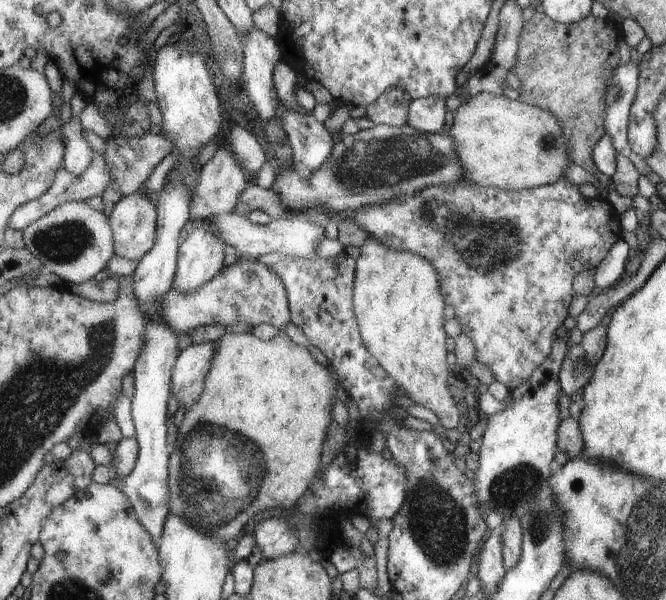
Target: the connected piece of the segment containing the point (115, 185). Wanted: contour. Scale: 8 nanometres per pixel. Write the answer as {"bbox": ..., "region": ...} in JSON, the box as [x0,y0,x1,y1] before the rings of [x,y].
{"bbox":[102,133,172,216],"region":[[[163,133],[154,135],[141,135],[140,137],[113,137],[108,144],[106,159],[108,168],[112,174],[112,181],[107,185],[102,194],[106,209],[104,213],[111,216],[116,204],[126,196],[135,193],[143,185],[151,170],[159,164],[159,161],[170,154],[172,144]]]}

